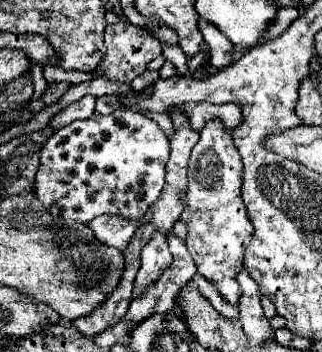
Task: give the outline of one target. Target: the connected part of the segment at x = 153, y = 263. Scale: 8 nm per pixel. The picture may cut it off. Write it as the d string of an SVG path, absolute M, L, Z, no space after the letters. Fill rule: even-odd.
M156 231L150 243L142 249L142 267L134 281L134 295L142 295L144 291L148 291L156 283L156 279L164 273L164 269L170 267L170 263L172 253L168 249L168 239L164 231Z

